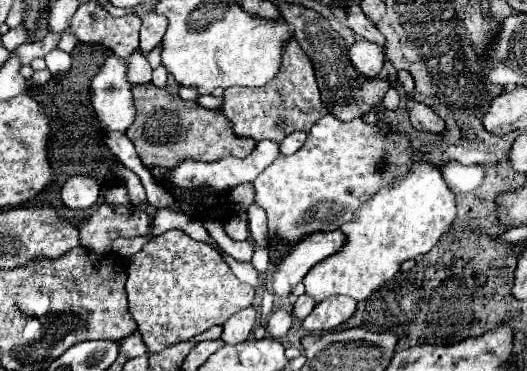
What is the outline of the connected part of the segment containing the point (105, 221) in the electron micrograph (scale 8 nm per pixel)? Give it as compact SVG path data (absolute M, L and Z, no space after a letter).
M102 204L90 218L80 220L76 228L82 246L96 250L96 254L106 254L112 248L112 240L118 236L148 236L148 222L150 216L146 216L144 212L124 210L124 206L112 208Z

